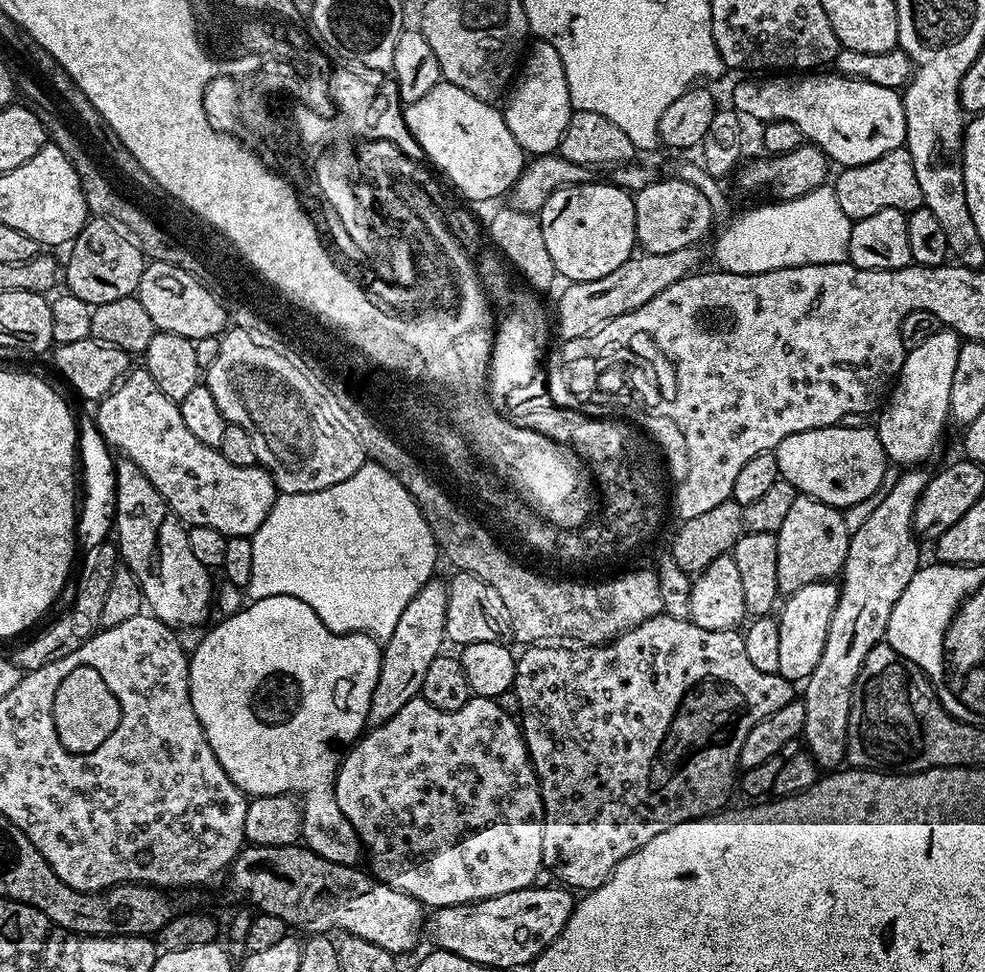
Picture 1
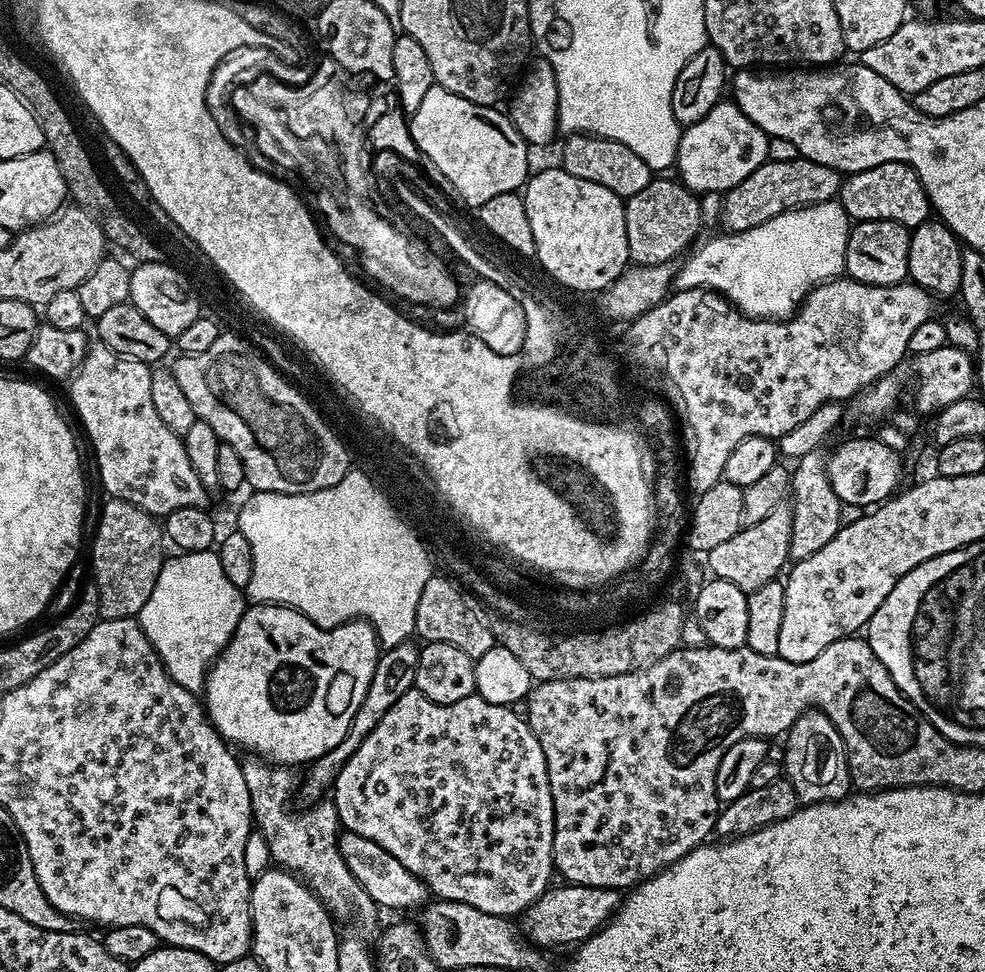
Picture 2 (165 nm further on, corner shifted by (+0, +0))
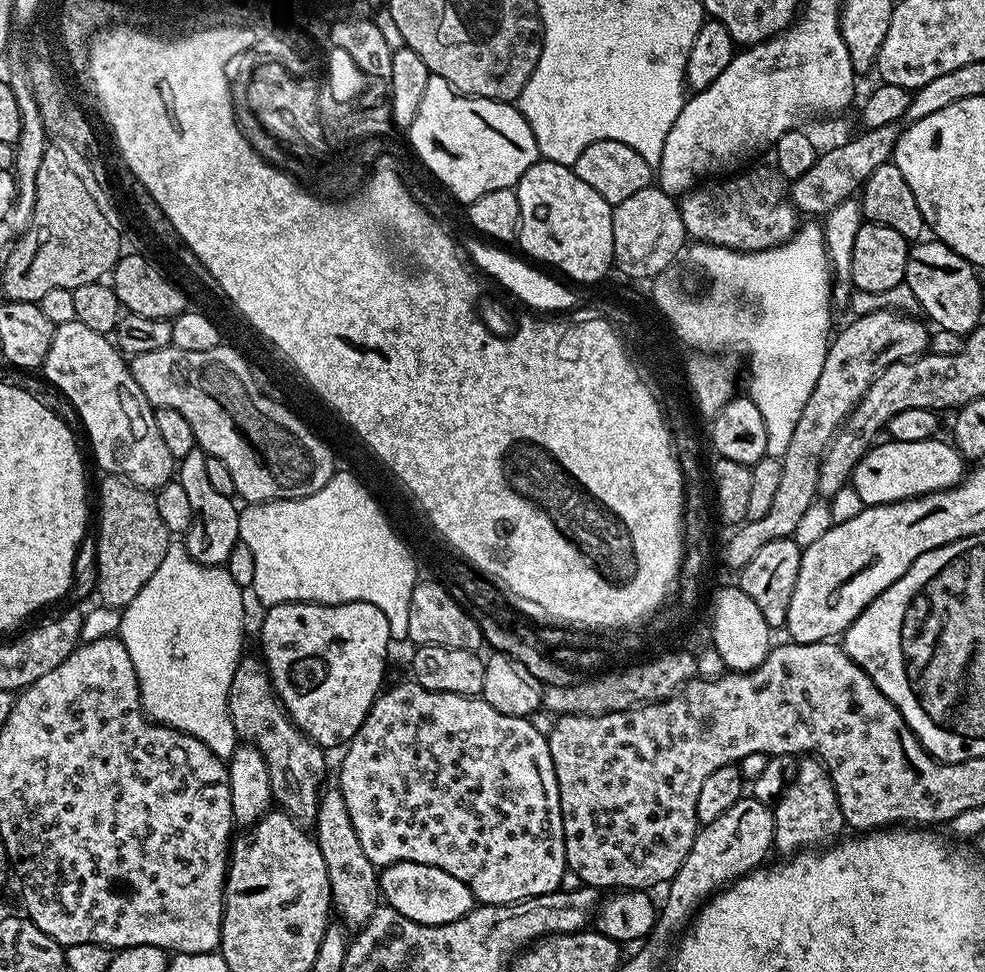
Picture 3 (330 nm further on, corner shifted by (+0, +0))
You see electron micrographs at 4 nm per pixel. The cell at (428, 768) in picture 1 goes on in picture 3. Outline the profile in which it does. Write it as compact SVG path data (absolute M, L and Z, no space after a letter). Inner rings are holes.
M407 682L408 684L398 684L394 688L381 691L372 703L368 716L362 722L362 726L352 735L352 739L348 741L343 749L344 757L340 760L340 780L338 786L342 790L342 796L346 798L346 808L350 810L350 822L354 822L354 830L358 834L358 842L362 842L362 850L366 850L366 858L370 858L370 862L377 866L387 866L397 864L398 862L418 862L426 866L438 866L438 870L446 870L446 874L454 874L454 878L458 878L458 882L466 882L466 886L472 891L473 901L482 904L516 904L520 900L526 898L534 898L538 894L550 894L560 888L560 883L566 871L568 859L566 858L566 850L564 849L564 827L562 826L562 810L560 809L560 795L558 794L558 778L554 774L554 762L550 758L550 750L548 749L548 737L538 734L538 730L534 730L531 719L523 716L511 716L510 714L502 714L498 710L494 710L494 706L490 706L482 698L474 696L463 696L462 694L442 694L434 690L426 690L420 684L415 682Z

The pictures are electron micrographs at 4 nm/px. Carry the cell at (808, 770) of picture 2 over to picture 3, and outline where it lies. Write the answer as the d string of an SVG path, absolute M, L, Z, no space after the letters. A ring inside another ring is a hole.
M804 758L797 763L796 776L776 801L772 813L774 848L777 853L784 852L780 854L819 849L835 841L841 835L839 832L845 831L846 828L842 818L842 806L838 806L838 794L834 790L834 782L828 777L828 769L819 758Z

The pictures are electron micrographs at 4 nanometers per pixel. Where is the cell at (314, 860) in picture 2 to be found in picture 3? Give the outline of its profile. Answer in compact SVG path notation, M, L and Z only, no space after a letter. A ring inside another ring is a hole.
M241 655L230 682L228 709L234 722L234 730L243 743L252 744L260 751L262 758L266 758L273 801L299 824L315 825L320 793L326 784L324 771L328 764L324 761L325 749L315 744L288 717L283 702L272 688L272 679L268 676L268 667L263 659L259 655L248 655Z

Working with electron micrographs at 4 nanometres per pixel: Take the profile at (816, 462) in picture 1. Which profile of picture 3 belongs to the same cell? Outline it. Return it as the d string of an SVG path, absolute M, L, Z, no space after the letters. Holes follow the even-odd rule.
M888 438L885 444L880 442L869 448L868 453L856 464L850 481L862 504L893 504L899 500L956 487L966 475L966 461L955 444L940 439L898 442Z

